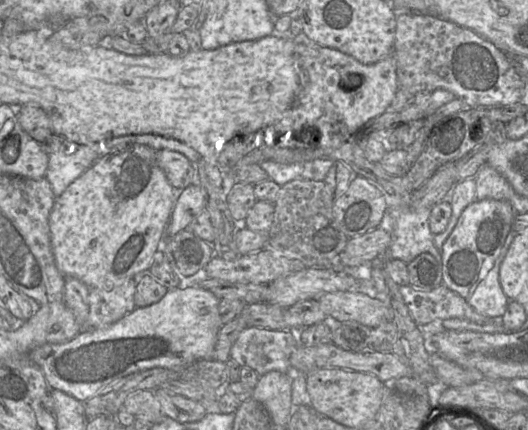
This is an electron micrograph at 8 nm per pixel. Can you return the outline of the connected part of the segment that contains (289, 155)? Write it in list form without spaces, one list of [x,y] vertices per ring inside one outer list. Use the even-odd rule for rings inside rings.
[[[304,33],[296,35],[294,42],[295,70],[299,75],[300,90],[292,106],[276,123],[264,127],[254,133],[233,139],[219,156],[219,164],[232,166],[254,149],[262,149],[265,161],[277,163],[307,162],[315,159],[329,159],[327,156],[342,144],[357,136],[359,131],[372,119],[382,115],[391,105],[399,89],[395,57],[393,54],[374,64],[363,64],[351,55],[337,49],[322,46]]]

